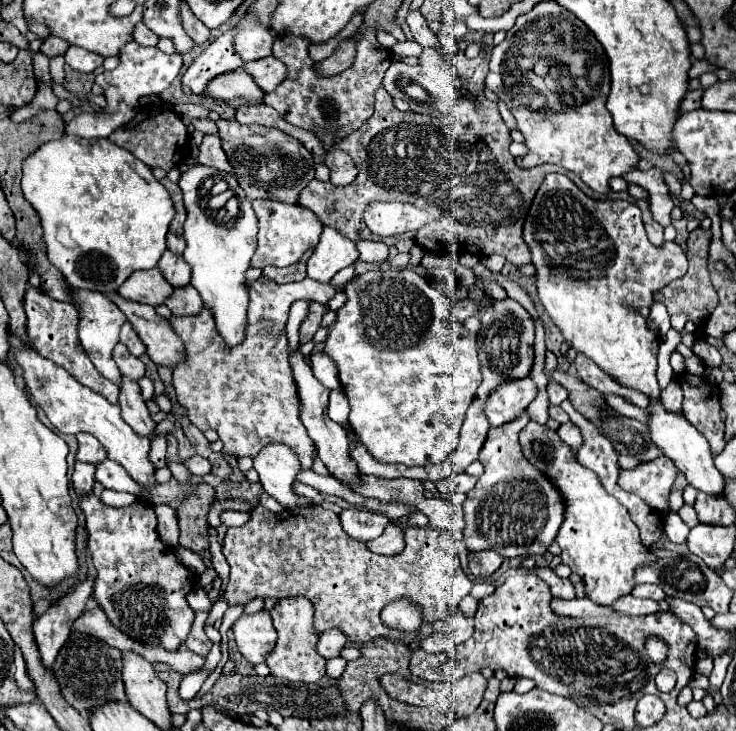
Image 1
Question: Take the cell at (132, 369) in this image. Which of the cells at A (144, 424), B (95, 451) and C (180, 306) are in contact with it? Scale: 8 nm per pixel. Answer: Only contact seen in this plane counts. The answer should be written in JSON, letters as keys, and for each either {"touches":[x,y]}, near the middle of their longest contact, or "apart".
{"A":{"touches":[129,378]},"B":"apart","C":"apart"}

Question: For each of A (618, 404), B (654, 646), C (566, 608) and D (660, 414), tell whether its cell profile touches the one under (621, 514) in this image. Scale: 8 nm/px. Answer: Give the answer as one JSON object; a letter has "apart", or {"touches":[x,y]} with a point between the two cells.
{"A":"apart","B":"apart","C":{"touches":[596,602]},"D":"apart"}

